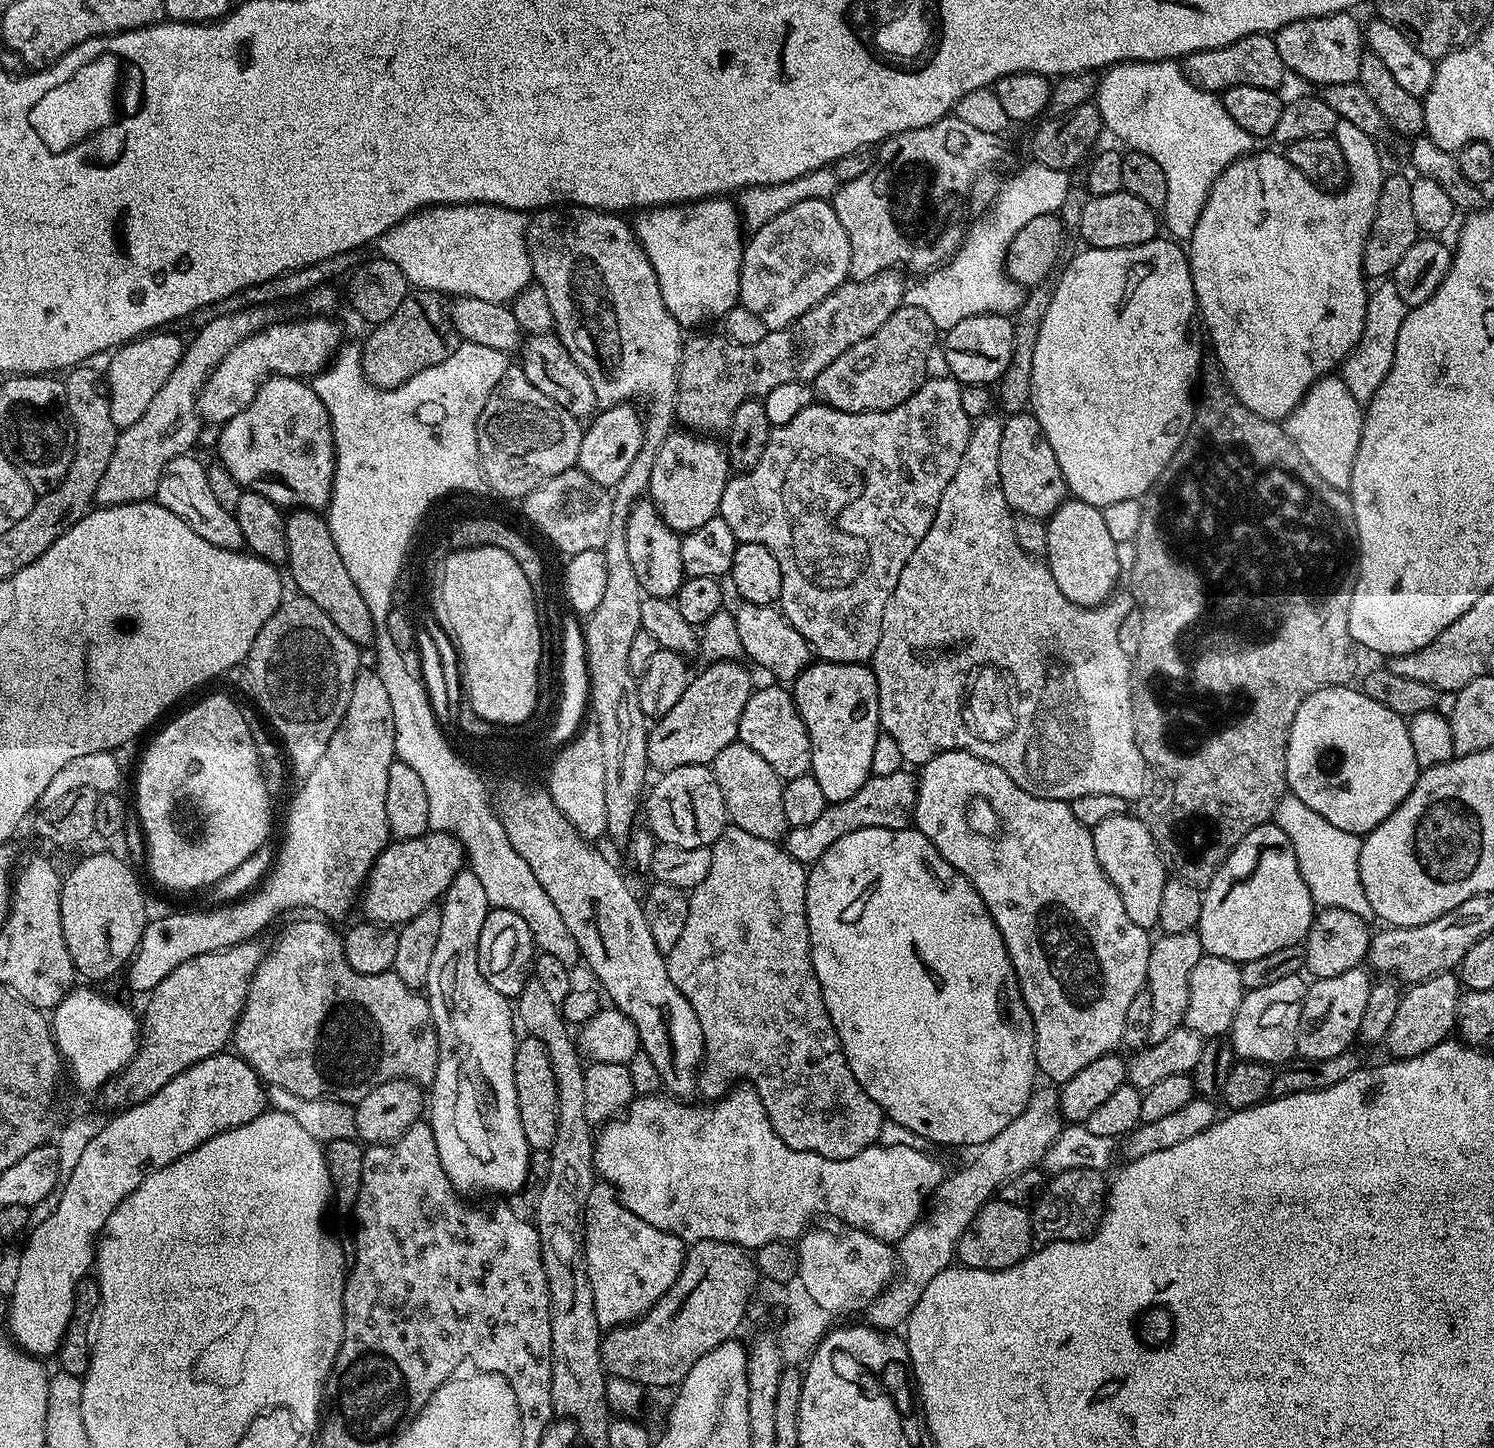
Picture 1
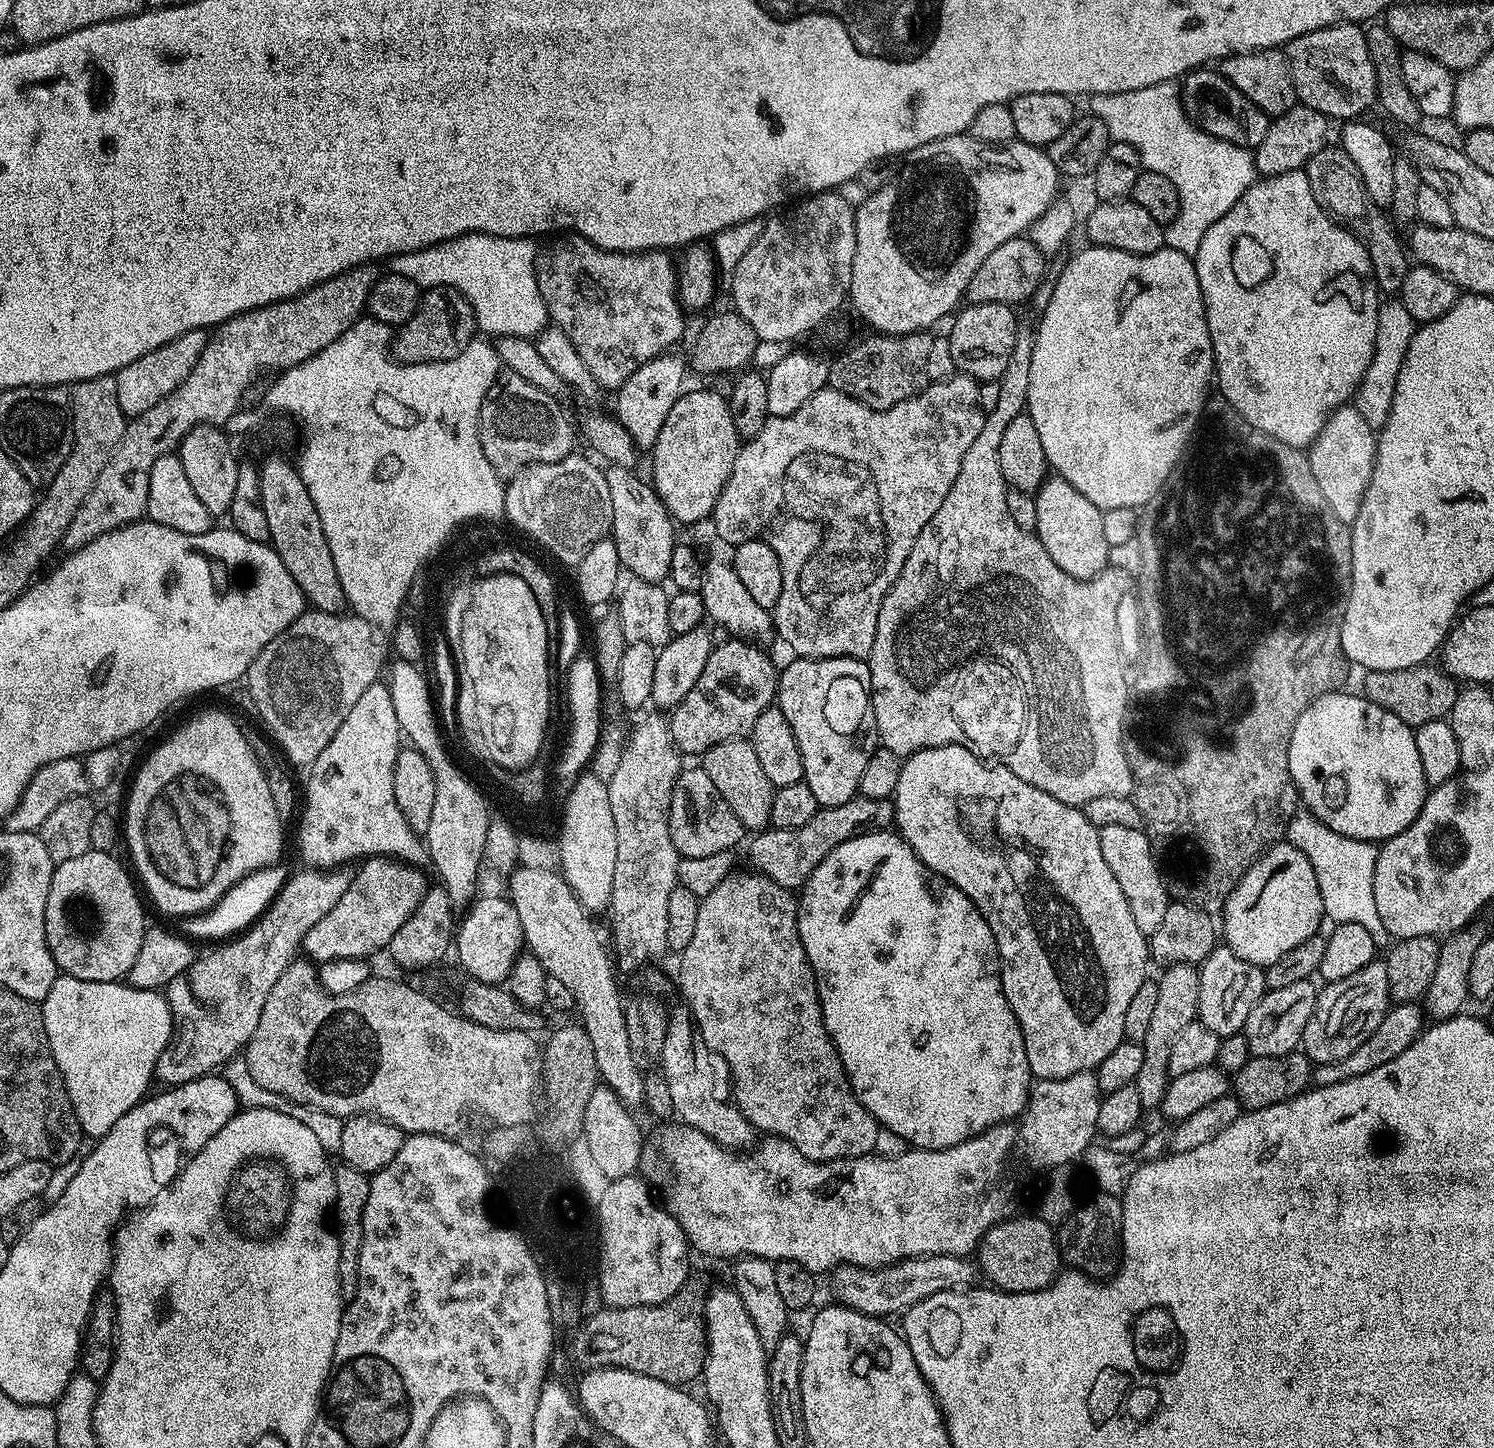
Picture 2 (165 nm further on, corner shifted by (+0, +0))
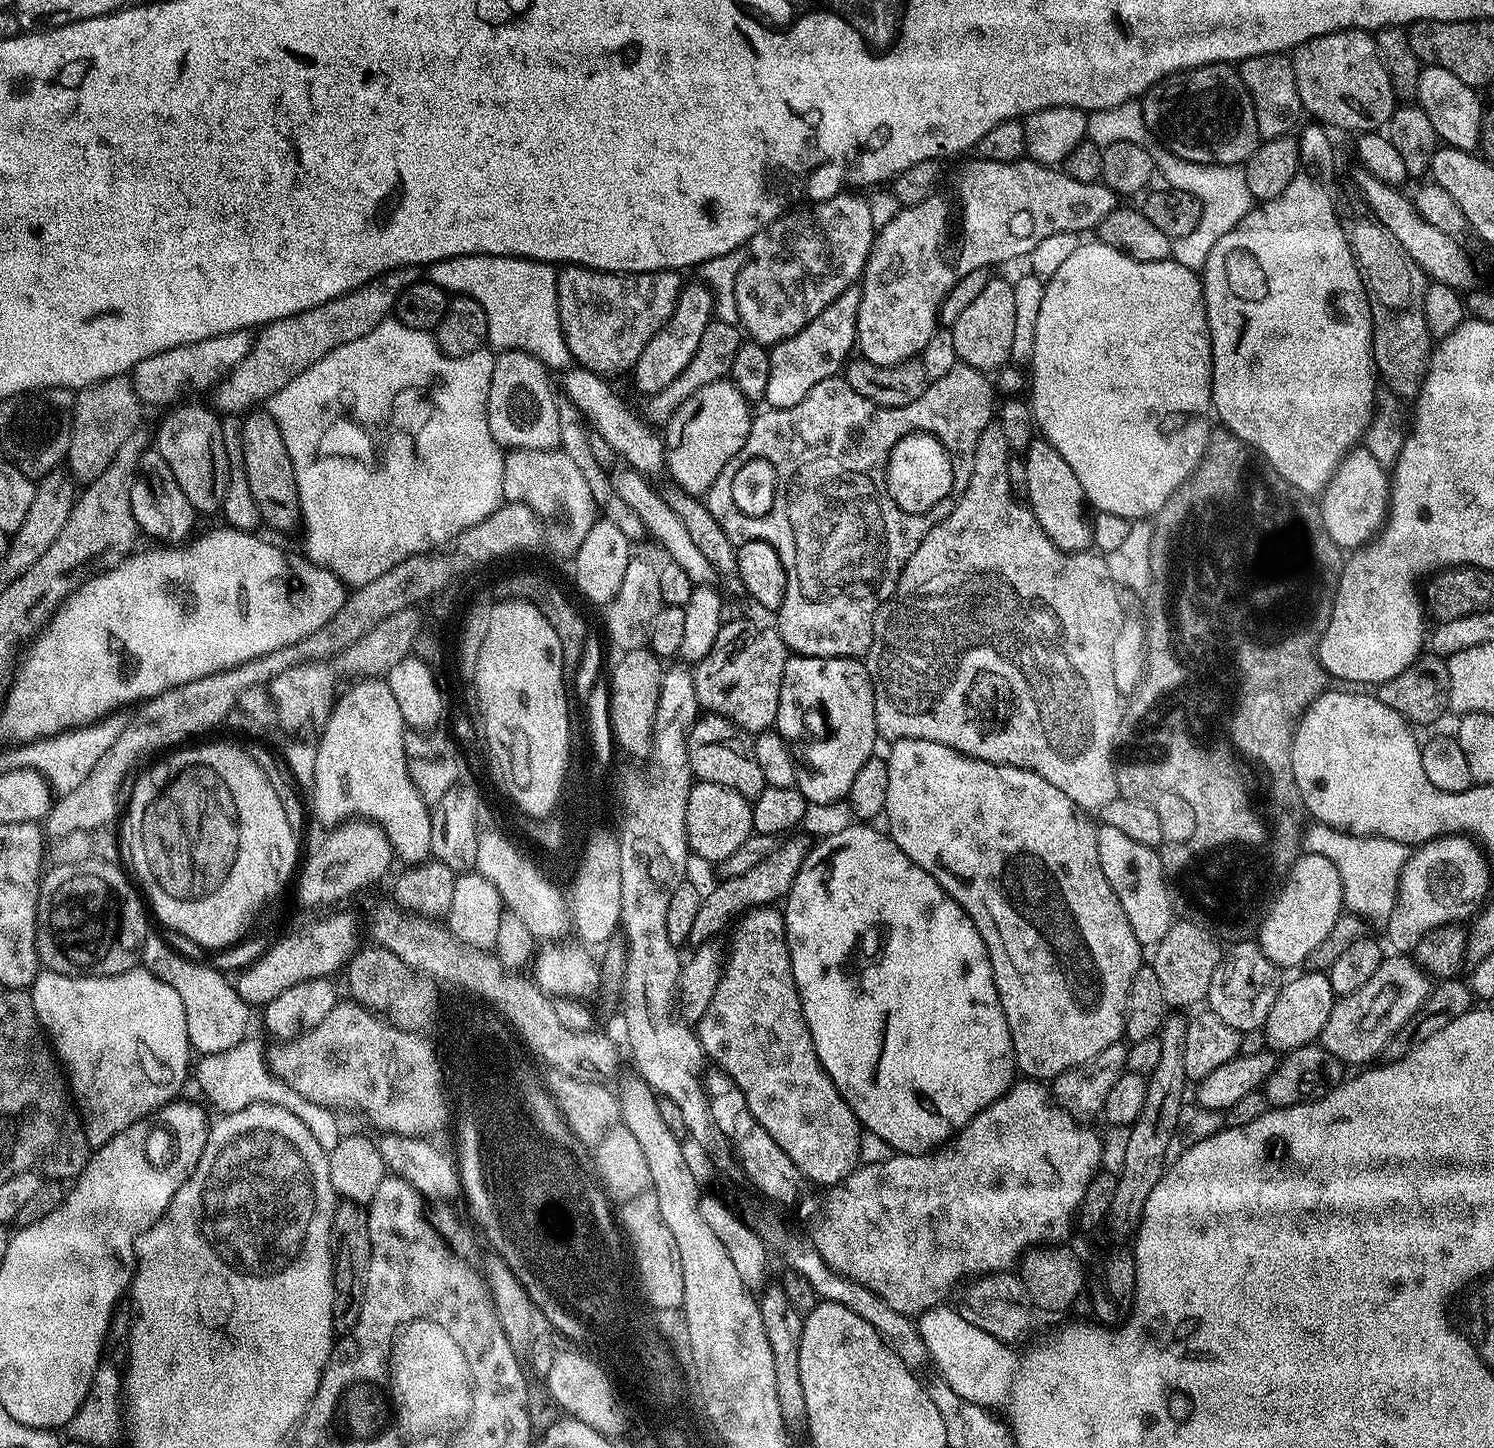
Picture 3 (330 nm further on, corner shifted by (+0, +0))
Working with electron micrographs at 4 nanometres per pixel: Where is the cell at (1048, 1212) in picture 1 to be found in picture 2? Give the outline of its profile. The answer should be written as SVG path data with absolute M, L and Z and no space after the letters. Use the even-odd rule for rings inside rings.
M1100 1192L1096 1194L1093 1200L1088 1200L1079 1205L1065 1224L1059 1225L1058 1243L1060 1245L1060 1254L1063 1263L1069 1269L1077 1272L1083 1272L1086 1276L1091 1276L1101 1282L1107 1281L1116 1275L1120 1270L1120 1261L1122 1259L1122 1214L1124 1205L1121 1197L1112 1196L1109 1192Z

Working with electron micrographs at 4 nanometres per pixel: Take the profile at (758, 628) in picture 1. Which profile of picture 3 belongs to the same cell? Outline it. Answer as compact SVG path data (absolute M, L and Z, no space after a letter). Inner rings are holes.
M627 466L619 467L613 467L610 472L612 489L618 494L618 498L622 498L622 502L627 502L638 514L638 518L642 518L642 526L645 533L649 537L653 536L668 551L667 559L671 563L682 566L682 570L686 570L686 574L690 574L693 585L703 585L705 583L704 572L706 574L711 573L712 567L710 566L710 562L706 562L706 558L702 558L701 552L698 551L698 546L694 546L694 542L690 542L690 534L686 530L682 518L678 518L678 514L674 512L671 503L667 499L664 498L663 500L648 485L651 484L649 477Z

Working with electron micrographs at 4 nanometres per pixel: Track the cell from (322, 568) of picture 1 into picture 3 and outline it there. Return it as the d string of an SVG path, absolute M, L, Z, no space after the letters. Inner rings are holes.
M252 410L243 417L240 425L242 437L242 458L246 470L246 482L250 482L250 490L254 493L254 502L258 502L258 514L265 525L272 528L288 528L299 519L296 483L294 482L294 466L290 462L290 454L286 454L286 442L282 442L282 430L278 430L278 422L266 410Z

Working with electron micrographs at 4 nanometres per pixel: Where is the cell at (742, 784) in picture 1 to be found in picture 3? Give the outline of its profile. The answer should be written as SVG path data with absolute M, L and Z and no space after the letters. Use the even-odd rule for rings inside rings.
M701 715L688 732L688 757L693 777L697 781L714 782L746 797L755 798L766 785L758 766L758 758L754 758L752 741L753 737L727 716Z

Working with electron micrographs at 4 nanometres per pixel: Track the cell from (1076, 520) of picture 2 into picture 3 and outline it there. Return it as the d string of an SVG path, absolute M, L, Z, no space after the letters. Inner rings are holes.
M1033 438L1023 449L1022 459L1026 466L1026 503L1032 509L1038 526L1042 526L1050 542L1064 552L1089 551L1093 547L1090 512L1086 507L1082 482L1078 482L1074 470L1070 470L1066 458L1054 450L1050 441Z

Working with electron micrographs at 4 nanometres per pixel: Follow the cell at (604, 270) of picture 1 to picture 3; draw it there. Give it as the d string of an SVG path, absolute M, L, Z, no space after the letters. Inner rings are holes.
M561 267L556 277L558 310L573 361L601 374L635 369L646 342L658 334L674 310L682 287L680 276L676 270L600 272L597 268Z

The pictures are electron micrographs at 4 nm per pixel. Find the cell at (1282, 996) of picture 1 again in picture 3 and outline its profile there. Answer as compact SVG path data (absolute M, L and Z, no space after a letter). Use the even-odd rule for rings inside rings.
M1304 970L1289 984L1288 981L1281 983L1278 998L1274 998L1274 1006L1270 1006L1270 1014L1263 1026L1269 1045L1276 1050L1291 1050L1317 1043L1326 1026L1326 1018L1330 1018L1333 1003L1334 993L1325 973Z

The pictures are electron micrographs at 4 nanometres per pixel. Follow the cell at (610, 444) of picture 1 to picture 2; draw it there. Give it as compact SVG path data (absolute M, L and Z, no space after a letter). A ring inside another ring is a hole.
M675 351L661 352L654 359L646 361L626 382L615 389L616 412L614 418L630 434L630 438L641 450L650 450L656 445L658 434L662 430L662 422L666 422L666 414L674 407L674 402L685 391L684 368L686 372L686 360L675 356Z

